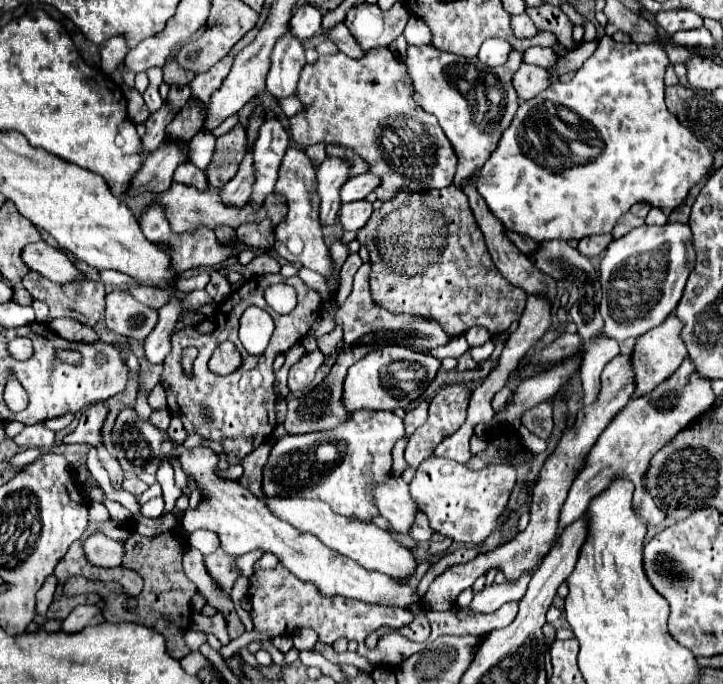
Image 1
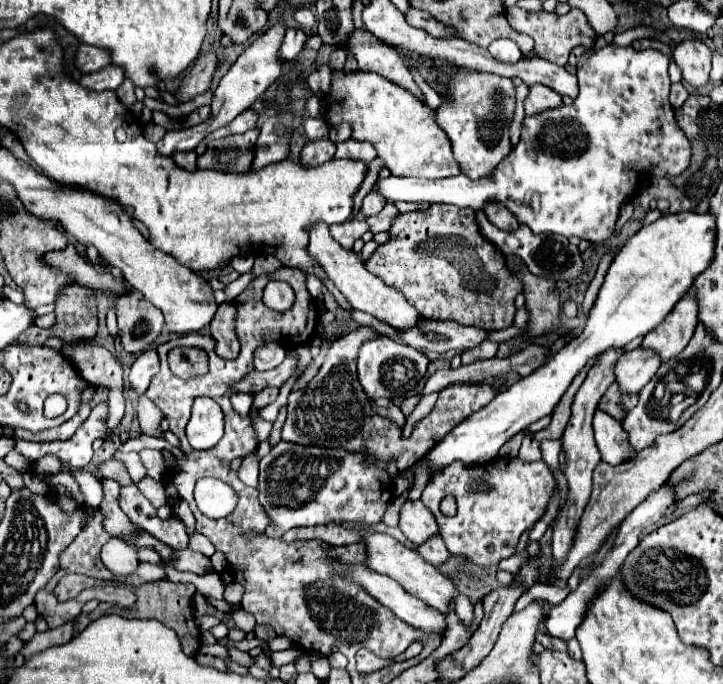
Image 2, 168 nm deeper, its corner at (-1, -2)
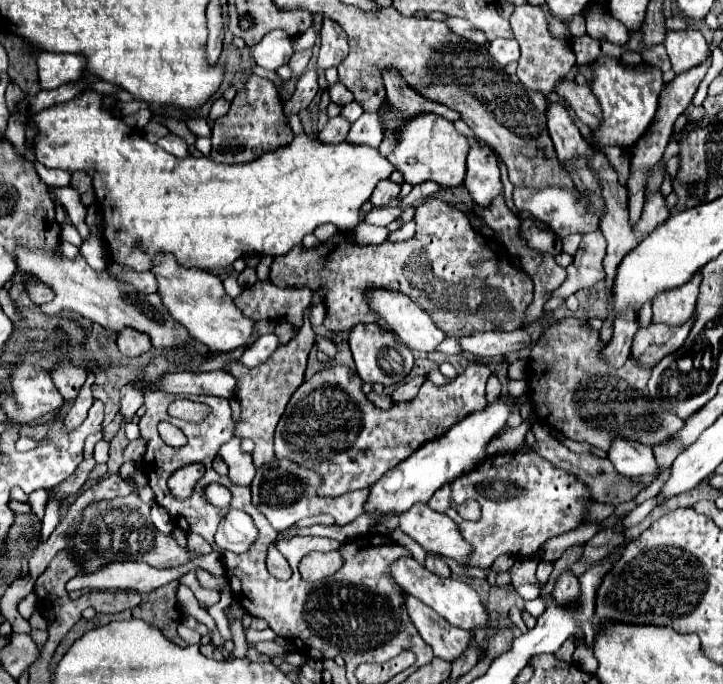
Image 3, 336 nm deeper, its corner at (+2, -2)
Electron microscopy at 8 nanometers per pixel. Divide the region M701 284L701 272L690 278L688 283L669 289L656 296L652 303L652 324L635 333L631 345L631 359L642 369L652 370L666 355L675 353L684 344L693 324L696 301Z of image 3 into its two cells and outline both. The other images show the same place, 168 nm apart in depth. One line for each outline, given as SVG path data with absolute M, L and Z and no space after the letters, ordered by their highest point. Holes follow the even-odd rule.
M698 272L688 283L656 296L651 307L652 324L680 326L690 321L695 314L700 284L701 272Z
M693 318L680 326L651 324L635 333L631 359L642 369L652 370L666 355L675 353L684 344L692 328Z

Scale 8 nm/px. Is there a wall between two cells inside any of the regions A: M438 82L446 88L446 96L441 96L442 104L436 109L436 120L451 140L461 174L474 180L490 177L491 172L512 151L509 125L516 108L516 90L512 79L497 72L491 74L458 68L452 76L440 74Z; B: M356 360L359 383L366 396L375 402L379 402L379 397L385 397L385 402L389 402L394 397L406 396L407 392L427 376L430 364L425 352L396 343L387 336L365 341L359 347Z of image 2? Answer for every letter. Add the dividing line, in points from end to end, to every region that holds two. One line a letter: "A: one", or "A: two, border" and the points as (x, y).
A: one
B: one

